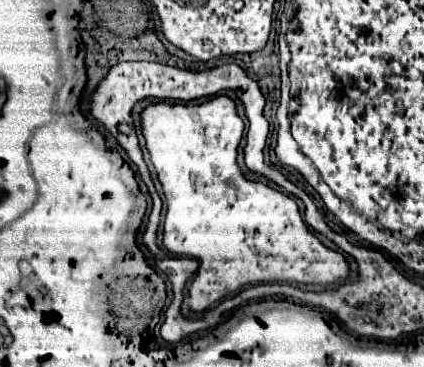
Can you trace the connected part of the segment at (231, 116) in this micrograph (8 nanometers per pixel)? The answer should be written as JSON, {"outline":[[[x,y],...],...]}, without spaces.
{"outline":[[[218,95],[200,105],[156,101],[140,113],[140,121],[146,149],[162,187],[162,201],[166,203],[162,247],[172,255],[198,259],[198,271],[194,273],[188,291],[190,311],[206,311],[224,297],[258,283],[274,281],[298,285],[332,285],[348,281],[350,265],[346,257],[334,249],[328,249],[310,233],[308,225],[302,221],[298,205],[286,193],[270,189],[260,181],[250,181],[242,175],[236,163],[236,153],[244,135],[244,119],[238,115],[234,99],[228,95]]]}

